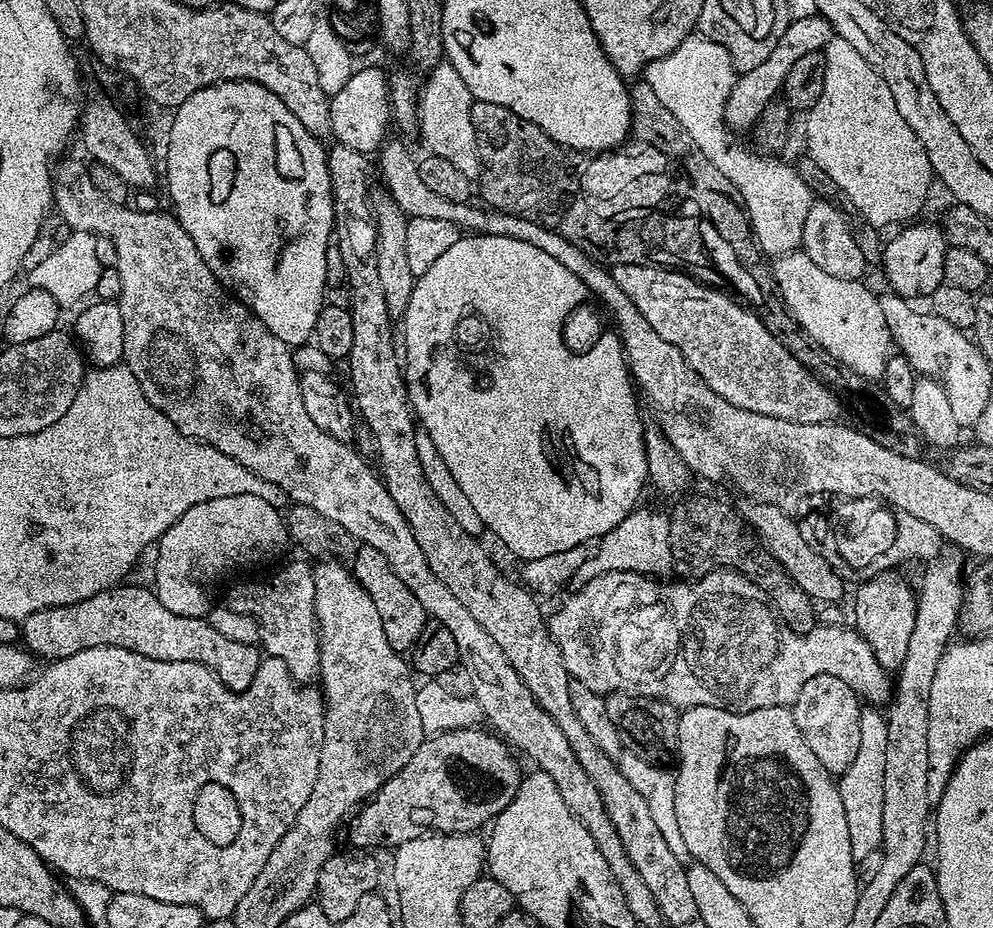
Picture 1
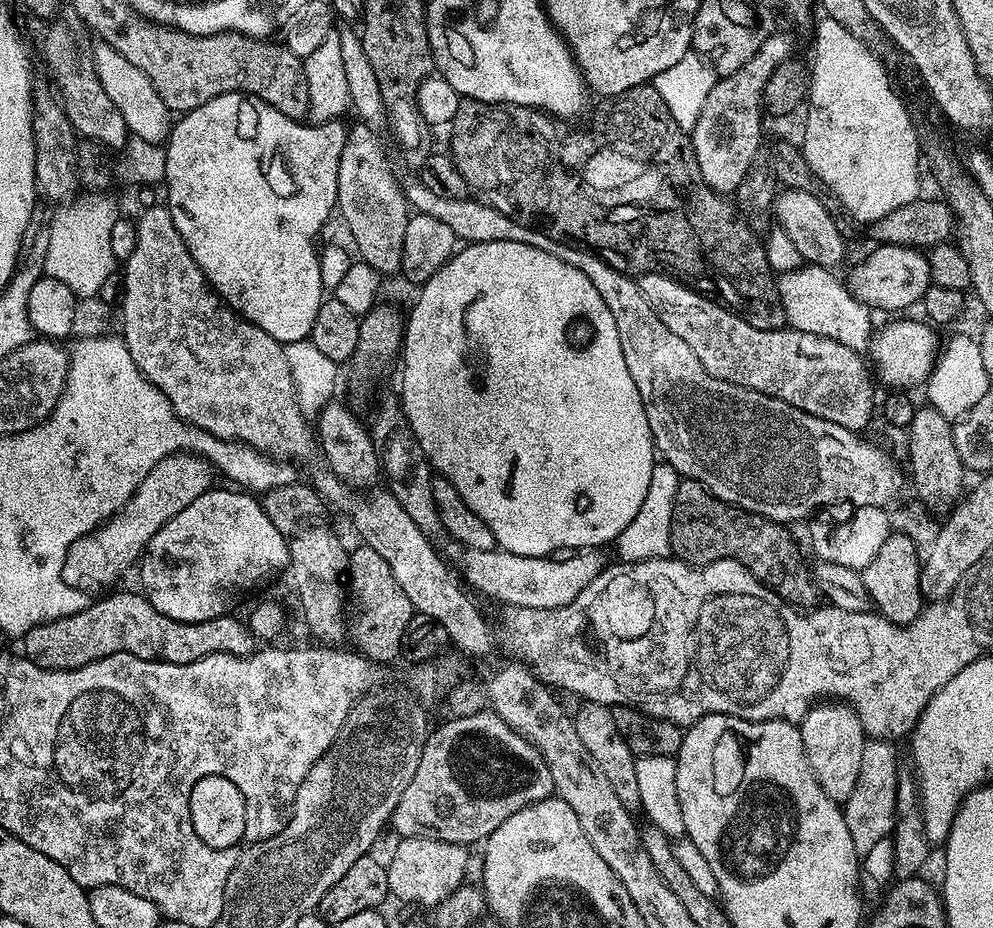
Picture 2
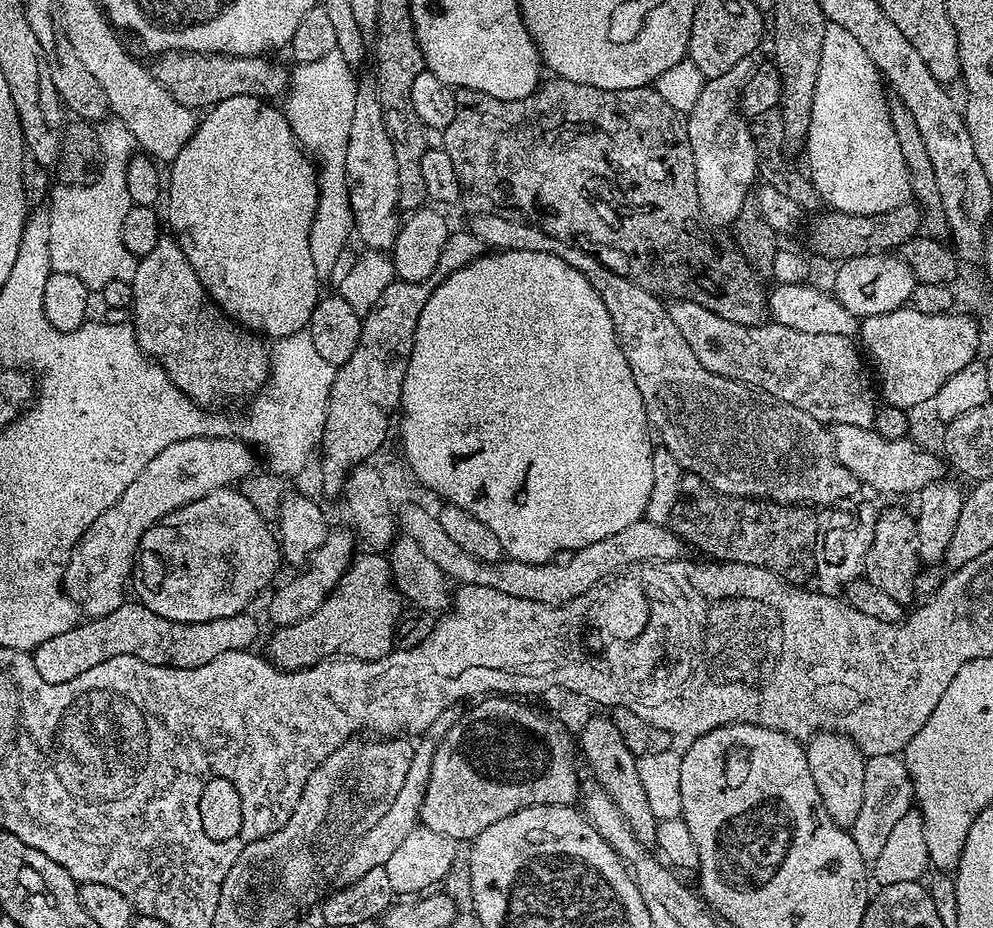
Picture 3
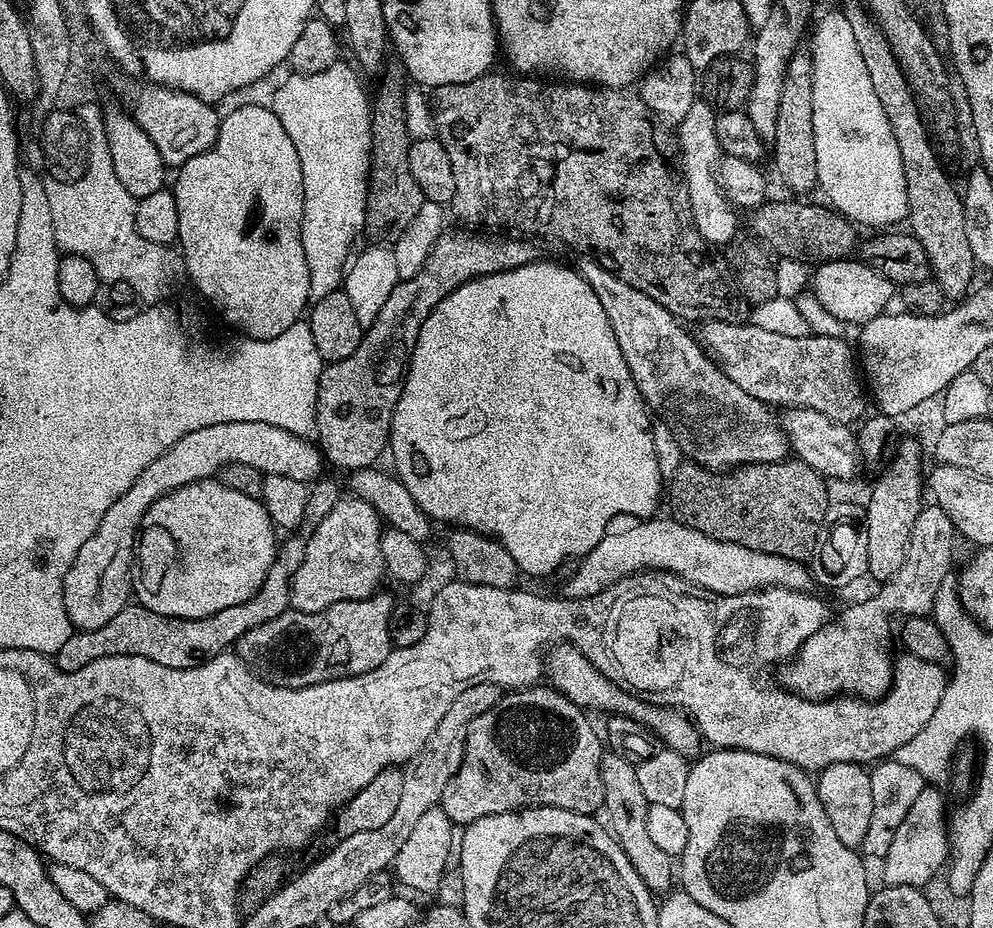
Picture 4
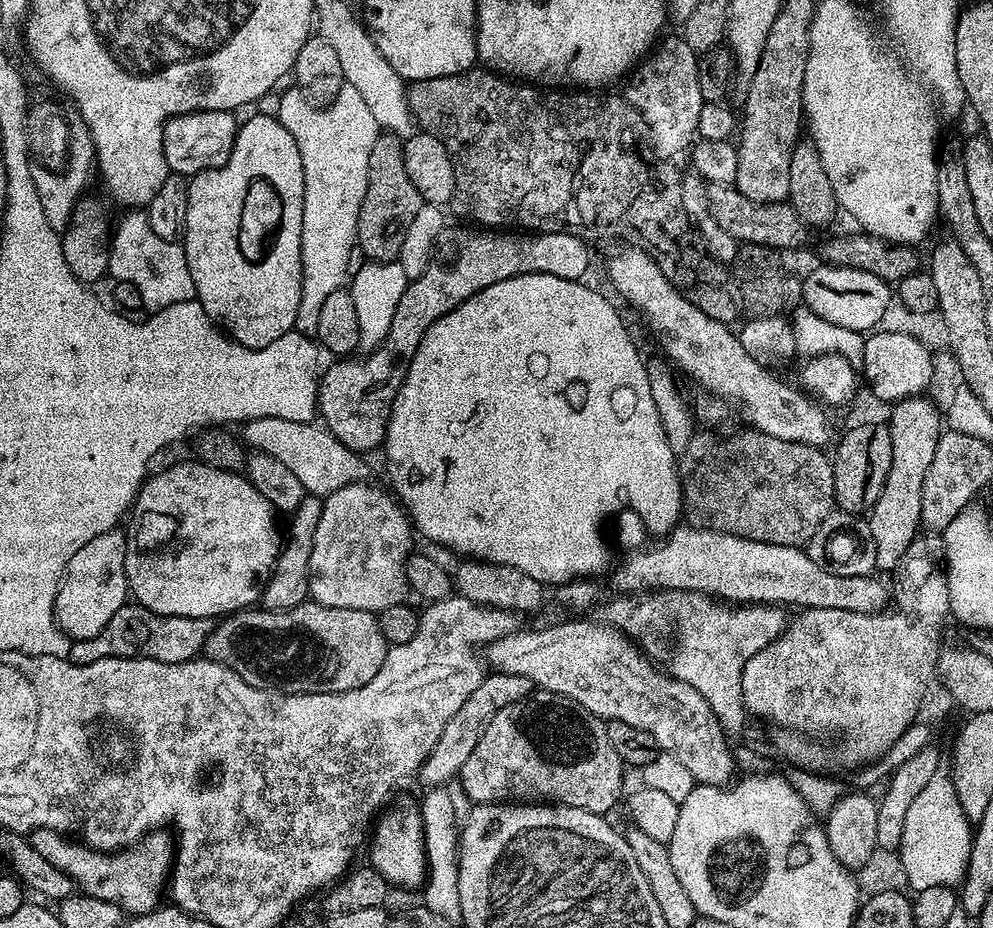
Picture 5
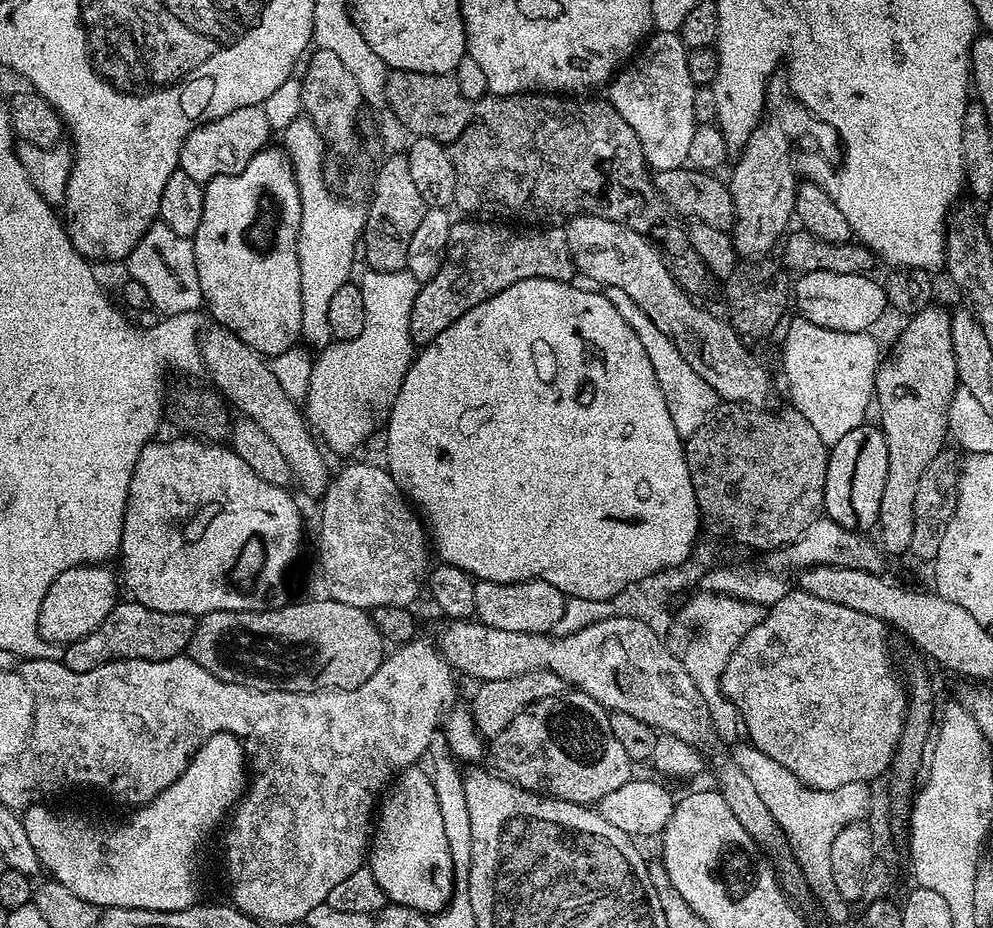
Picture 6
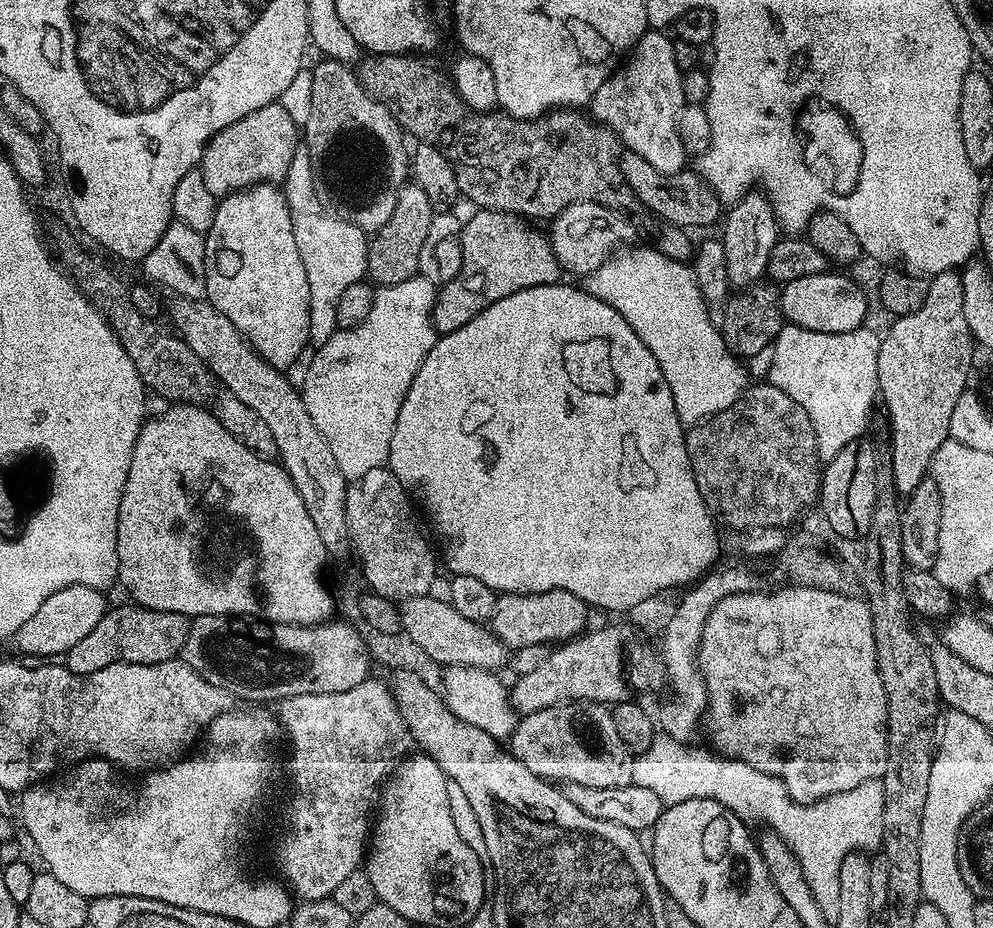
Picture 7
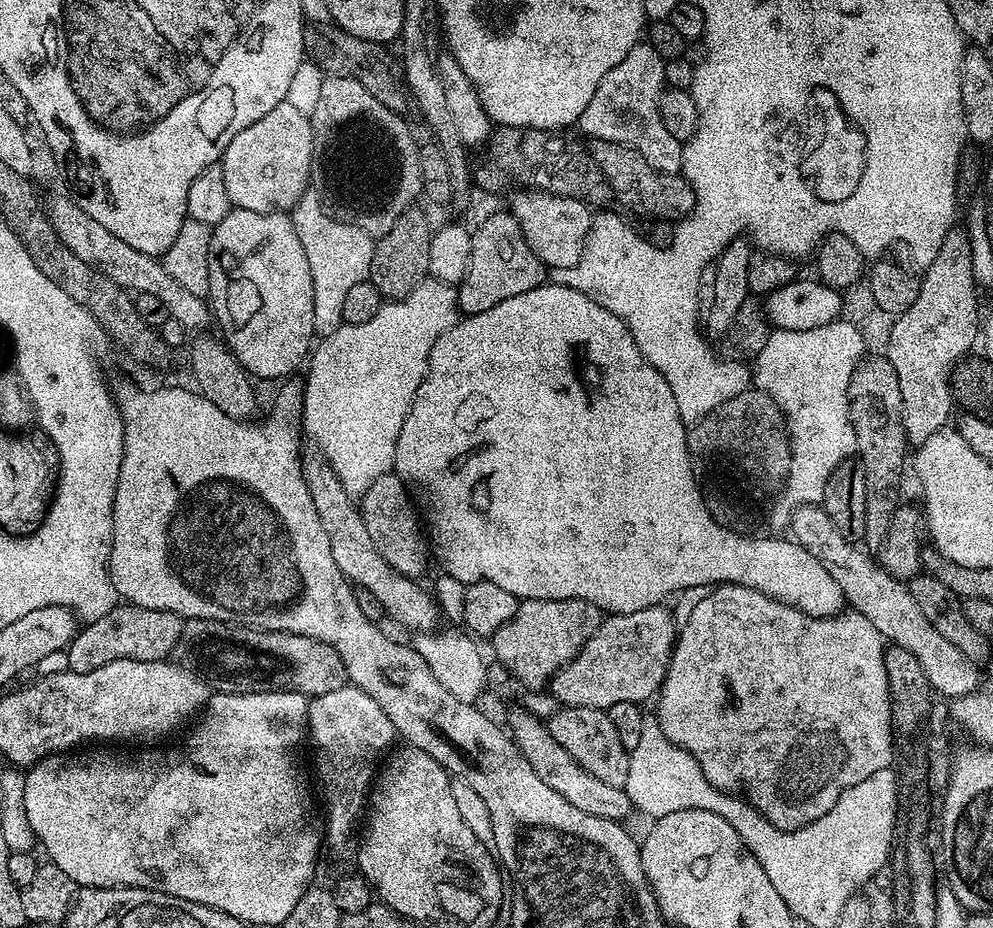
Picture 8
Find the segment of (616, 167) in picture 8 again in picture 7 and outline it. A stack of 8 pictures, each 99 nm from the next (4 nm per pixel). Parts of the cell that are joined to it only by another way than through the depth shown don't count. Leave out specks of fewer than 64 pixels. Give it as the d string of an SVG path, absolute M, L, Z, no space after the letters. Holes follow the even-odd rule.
M625 151L620 158L620 173L628 184L628 189L635 194L637 201L644 204L650 211L661 216L665 224L673 224L683 230L690 228L708 228L712 223L719 221L722 216L722 201L716 197L716 192L695 171L685 170L675 172L673 176L662 174L654 170L646 158L638 154Z

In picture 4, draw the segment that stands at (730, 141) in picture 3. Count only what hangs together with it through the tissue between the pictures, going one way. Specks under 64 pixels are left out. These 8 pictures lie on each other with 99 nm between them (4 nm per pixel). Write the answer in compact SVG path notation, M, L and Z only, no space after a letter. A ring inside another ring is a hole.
M698 98L690 108L690 114L682 120L678 126L678 139L680 142L680 165L684 170L684 180L688 183L687 204L692 207L692 221L696 223L696 229L702 234L702 238L709 246L727 246L738 235L736 229L737 209L733 207L727 196L720 188L718 169L722 163L722 151L718 134L715 133L715 122L718 115L717 109L709 101Z

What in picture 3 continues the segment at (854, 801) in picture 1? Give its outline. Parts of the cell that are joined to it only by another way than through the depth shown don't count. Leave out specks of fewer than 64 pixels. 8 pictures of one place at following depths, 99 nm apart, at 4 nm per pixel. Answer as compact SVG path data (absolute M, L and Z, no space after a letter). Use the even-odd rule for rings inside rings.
M874 755L865 759L865 781L862 790L862 805L851 826L851 834L858 854L864 861L871 862L882 852L887 837L895 823L913 809L915 796L912 779L899 755Z

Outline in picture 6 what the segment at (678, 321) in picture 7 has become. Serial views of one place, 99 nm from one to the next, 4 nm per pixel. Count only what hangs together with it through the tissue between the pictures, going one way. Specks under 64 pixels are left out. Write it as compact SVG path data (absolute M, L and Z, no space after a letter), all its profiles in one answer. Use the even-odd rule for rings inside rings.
M608 288L606 295L614 310L618 310L618 314L626 318L634 334L638 334L638 342L642 342L642 347L646 349L650 366L654 366L654 375L658 378L658 386L662 386L662 398L666 398L666 410L670 410L674 430L678 430L682 438L692 436L694 430L698 430L698 426L702 426L702 422L706 422L708 417L717 411L718 397L715 390L710 386L710 382L706 382L706 378L702 378L702 374L694 372L686 358L682 358L676 343L666 334L662 334L662 330L658 330L654 322L650 322L650 318L634 302L634 298L630 298L630 294L618 288Z

